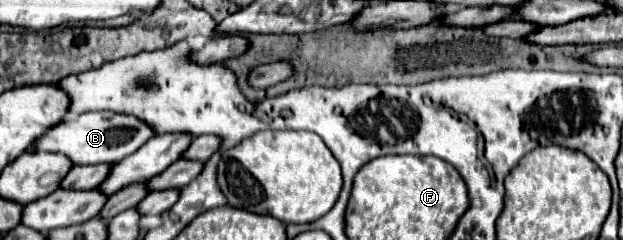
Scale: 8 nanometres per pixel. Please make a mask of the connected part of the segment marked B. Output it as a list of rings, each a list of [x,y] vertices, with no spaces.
[[[68,111],[55,127],[51,127],[45,135],[37,137],[35,143],[31,145],[31,151],[47,151],[47,153],[63,153],[69,157],[69,161],[73,165],[99,165],[99,163],[115,163],[121,161],[123,157],[135,153],[147,139],[153,137],[153,131],[143,123],[137,121],[135,117],[125,117],[119,113],[109,113],[109,111],[101,111],[101,113],[81,113],[79,117],[74,117],[71,114],[69,117]]]

